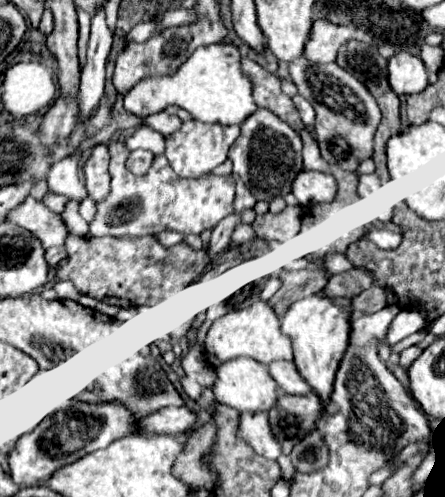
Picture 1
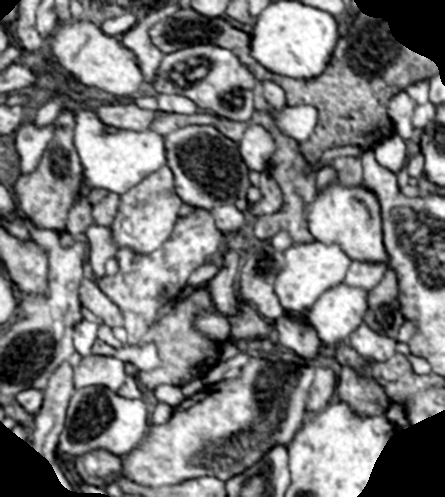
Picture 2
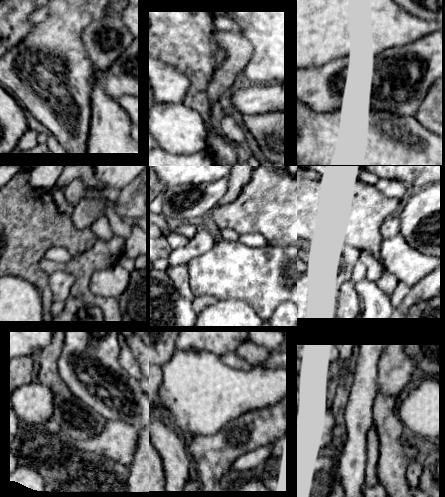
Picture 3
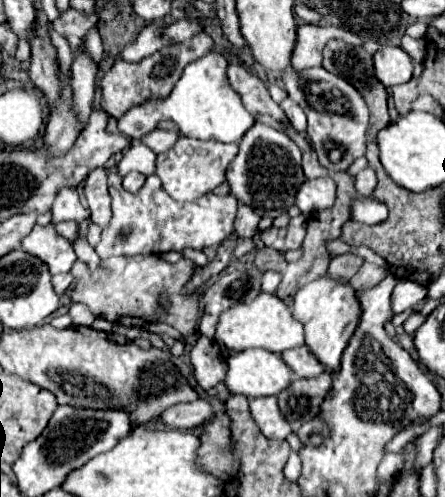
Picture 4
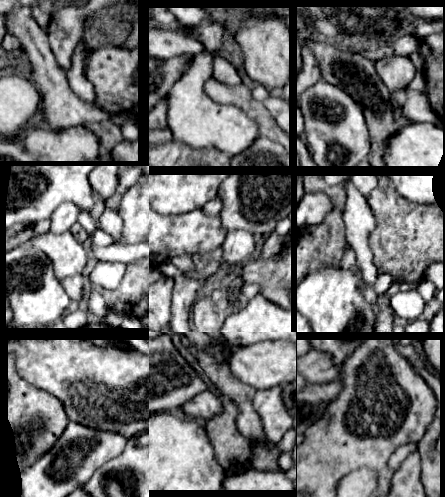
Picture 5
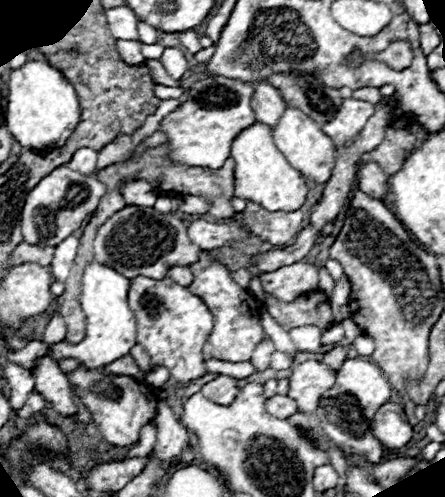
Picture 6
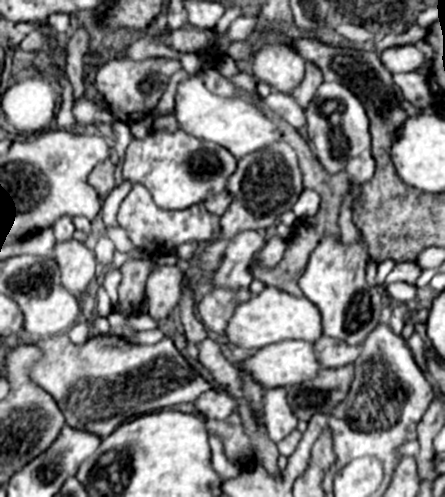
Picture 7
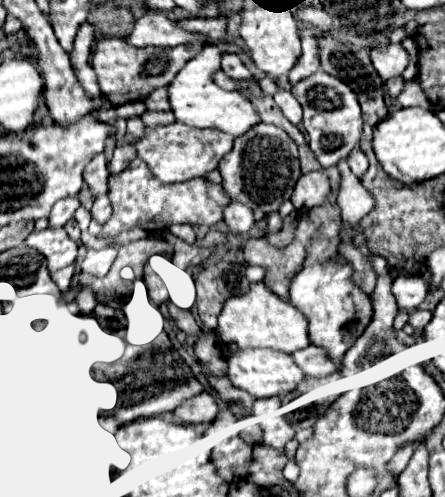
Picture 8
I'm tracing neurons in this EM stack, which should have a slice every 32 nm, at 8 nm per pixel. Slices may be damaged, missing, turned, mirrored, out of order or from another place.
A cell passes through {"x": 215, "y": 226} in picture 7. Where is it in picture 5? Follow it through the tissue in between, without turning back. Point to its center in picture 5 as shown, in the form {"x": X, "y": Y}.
{"x": 147, "y": 217}

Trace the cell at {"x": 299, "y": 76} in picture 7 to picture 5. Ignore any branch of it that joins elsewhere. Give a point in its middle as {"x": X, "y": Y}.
{"x": 270, "y": 52}

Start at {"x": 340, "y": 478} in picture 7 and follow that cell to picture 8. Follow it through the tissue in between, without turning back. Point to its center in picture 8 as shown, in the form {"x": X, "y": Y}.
{"x": 363, "y": 484}

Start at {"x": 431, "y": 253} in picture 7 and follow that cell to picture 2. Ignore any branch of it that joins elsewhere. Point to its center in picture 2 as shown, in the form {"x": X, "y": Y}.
{"x": 401, "y": 108}

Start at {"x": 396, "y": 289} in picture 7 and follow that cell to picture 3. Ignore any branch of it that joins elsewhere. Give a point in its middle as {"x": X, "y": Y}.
{"x": 43, "y": 177}

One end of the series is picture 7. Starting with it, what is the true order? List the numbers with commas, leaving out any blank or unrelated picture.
7, 6, 5, 8, 2, 4, 1, 3

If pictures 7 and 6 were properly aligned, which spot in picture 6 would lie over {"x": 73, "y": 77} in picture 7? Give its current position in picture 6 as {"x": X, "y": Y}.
{"x": 144, "y": 466}

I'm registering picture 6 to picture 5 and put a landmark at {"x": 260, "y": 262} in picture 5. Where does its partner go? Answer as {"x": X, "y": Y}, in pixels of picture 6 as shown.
{"x": 206, "y": 208}

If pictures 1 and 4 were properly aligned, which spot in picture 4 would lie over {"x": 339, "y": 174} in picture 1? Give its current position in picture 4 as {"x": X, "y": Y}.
{"x": 336, "y": 176}

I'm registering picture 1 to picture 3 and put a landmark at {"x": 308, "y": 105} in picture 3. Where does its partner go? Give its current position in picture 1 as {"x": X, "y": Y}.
{"x": 128, "y": 402}

